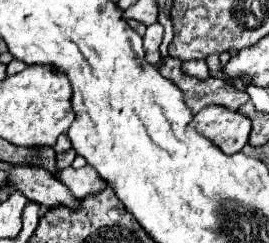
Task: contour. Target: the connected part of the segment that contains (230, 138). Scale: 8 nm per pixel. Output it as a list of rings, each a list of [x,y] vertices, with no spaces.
[[[205,106],[205,110],[193,116],[191,126],[225,154],[239,152],[247,144],[251,132],[251,120],[247,116],[223,106]]]

